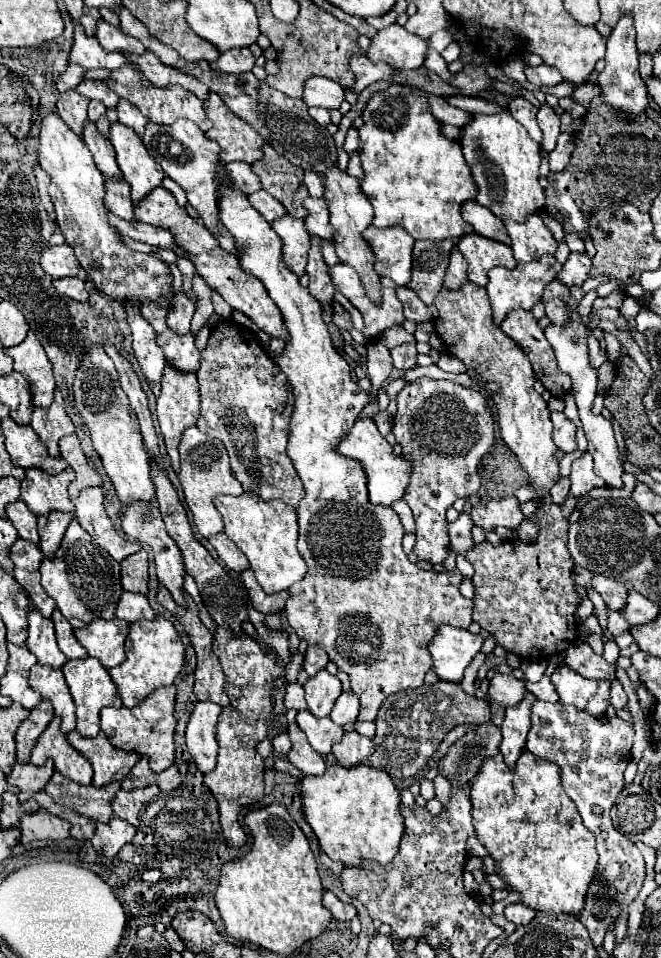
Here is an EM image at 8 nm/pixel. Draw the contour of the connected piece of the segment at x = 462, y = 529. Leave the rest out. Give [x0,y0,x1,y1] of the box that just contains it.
[448,512,474,556]

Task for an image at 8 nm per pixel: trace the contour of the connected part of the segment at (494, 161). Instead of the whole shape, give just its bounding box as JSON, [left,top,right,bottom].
[460,112,544,222]

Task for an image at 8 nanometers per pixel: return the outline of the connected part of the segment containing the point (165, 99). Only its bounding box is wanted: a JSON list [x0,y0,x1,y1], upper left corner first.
[104,64,212,132]

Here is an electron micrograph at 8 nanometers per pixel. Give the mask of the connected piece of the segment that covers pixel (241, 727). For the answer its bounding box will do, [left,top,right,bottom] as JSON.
[204,626,282,848]

